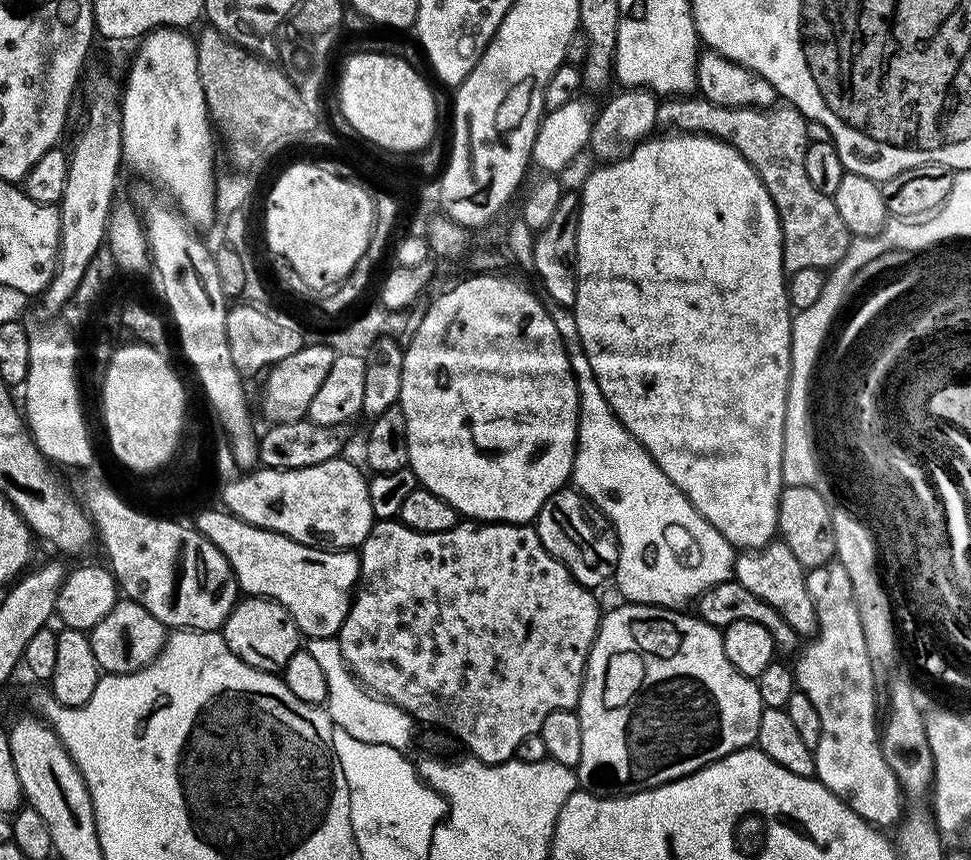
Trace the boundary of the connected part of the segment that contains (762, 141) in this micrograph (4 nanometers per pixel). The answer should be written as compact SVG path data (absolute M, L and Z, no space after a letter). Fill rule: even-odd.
M699 94L665 96L657 106L657 125L661 129L712 136L738 150L738 154L752 164L779 215L783 230L783 266L788 274L800 269L823 269L826 258L829 265L839 263L852 237L838 214L835 199L814 190L810 178L806 178L807 124L806 117L791 106L727 108Z

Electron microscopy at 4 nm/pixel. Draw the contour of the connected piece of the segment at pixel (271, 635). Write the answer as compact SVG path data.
M263 596L241 599L232 609L230 618L226 618L222 635L226 646L230 646L242 662L263 672L283 673L286 662L302 648L302 633L294 618L278 601Z

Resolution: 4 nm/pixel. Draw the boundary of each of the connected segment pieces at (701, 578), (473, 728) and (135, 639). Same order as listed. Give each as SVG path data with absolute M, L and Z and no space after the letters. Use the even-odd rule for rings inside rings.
M553 302L547 309L554 326L558 326L578 386L580 421L570 480L576 491L608 519L616 533L620 557L614 584L620 587L624 595L621 597L634 604L674 609L691 605L706 590L733 579L734 549L698 514L682 490L662 474L652 455L610 410L582 350L575 311Z
M399 519L395 520L376 520L372 525L370 534L364 539L363 544L359 545L358 555L360 558L360 579L358 587L354 593L354 599L350 610L346 614L344 620L338 624L338 639L340 642L340 653L344 656L349 668L352 669L353 676L367 691L377 695L382 700L389 700L394 706L398 706L402 711L407 712L413 721L424 724L433 724L436 728L445 728L448 732L453 732L466 747L469 748L471 755L482 761L483 764L504 764L508 760L513 759L517 755L516 752L520 748L523 740L528 740L537 735L542 726L542 722L546 722L546 714L554 714L554 710L566 710L567 708L575 709L580 703L580 691L582 690L582 682L584 681L584 671L586 670L586 662L588 655L592 649L592 643L596 637L596 631L600 629L600 617L602 615L602 607L595 600L593 589L583 588L570 574L570 570L566 570L566 566L562 566L562 562L558 562L546 550L546 546L542 546L542 542L538 538L535 527L531 523L527 524L498 524L495 522L457 522L454 527L445 532L438 534L422 534L415 532L401 524Z
M127 598L117 599L114 610L98 622L92 631L87 633L90 649L93 650L99 671L104 674L121 676L137 672L146 667L164 648L166 639L166 629L150 610L135 604L133 600Z

